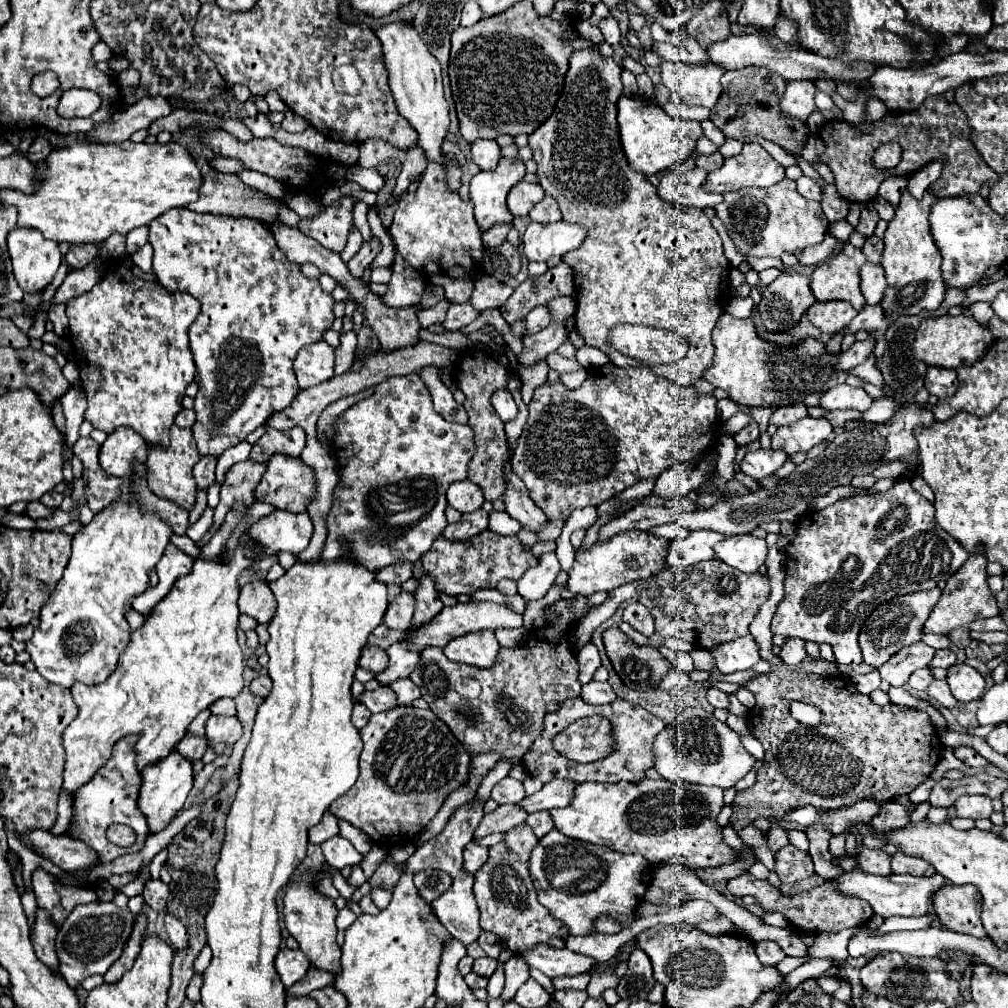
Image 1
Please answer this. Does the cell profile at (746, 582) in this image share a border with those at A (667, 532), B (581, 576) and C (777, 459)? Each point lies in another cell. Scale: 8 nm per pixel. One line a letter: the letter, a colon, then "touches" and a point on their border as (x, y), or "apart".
A: apart
B: touches (654, 574)
C: apart

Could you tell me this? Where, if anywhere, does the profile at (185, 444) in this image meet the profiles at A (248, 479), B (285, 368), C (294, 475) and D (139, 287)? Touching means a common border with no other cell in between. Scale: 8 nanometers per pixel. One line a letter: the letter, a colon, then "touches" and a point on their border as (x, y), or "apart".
A: apart
B: touches (195, 442)
C: apart
D: touches (168, 440)

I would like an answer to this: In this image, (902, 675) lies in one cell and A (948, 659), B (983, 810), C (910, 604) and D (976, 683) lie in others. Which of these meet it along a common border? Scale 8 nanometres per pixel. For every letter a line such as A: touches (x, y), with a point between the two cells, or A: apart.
A: touches (932, 658)
B: apart
C: touches (897, 652)
D: apart

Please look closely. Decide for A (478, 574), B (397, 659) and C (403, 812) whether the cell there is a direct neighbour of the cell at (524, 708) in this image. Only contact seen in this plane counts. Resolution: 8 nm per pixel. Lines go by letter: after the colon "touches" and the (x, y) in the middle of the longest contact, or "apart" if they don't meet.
A: apart
B: touches (415, 667)
C: touches (451, 731)

